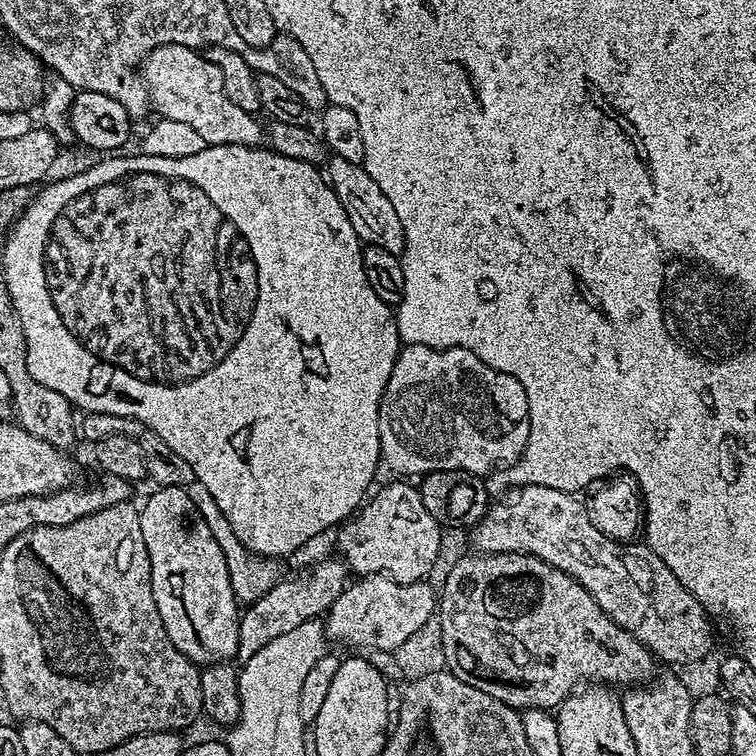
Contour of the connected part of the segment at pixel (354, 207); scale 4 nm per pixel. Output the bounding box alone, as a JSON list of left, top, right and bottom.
[326,155,404,256]

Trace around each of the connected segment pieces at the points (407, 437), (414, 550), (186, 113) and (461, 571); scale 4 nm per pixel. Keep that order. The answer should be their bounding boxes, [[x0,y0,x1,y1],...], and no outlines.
[[378,344,528,478],[335,482,442,583],[142,44,262,145],[438,552,658,710]]

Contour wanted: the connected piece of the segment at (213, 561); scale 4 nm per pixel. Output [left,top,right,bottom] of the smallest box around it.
[139,487,241,666]

